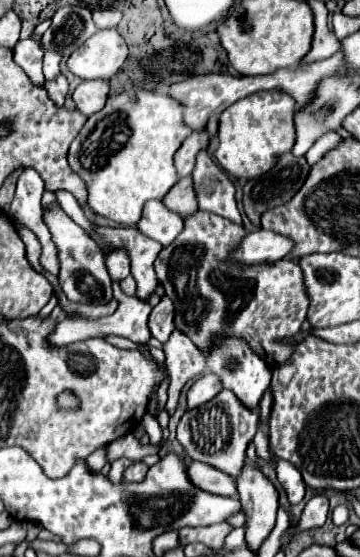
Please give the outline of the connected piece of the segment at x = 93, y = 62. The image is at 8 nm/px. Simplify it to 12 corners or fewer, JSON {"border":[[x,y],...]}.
{"border":[[117,29],[97,31],[71,53],[81,79],[111,79],[127,59]]}

